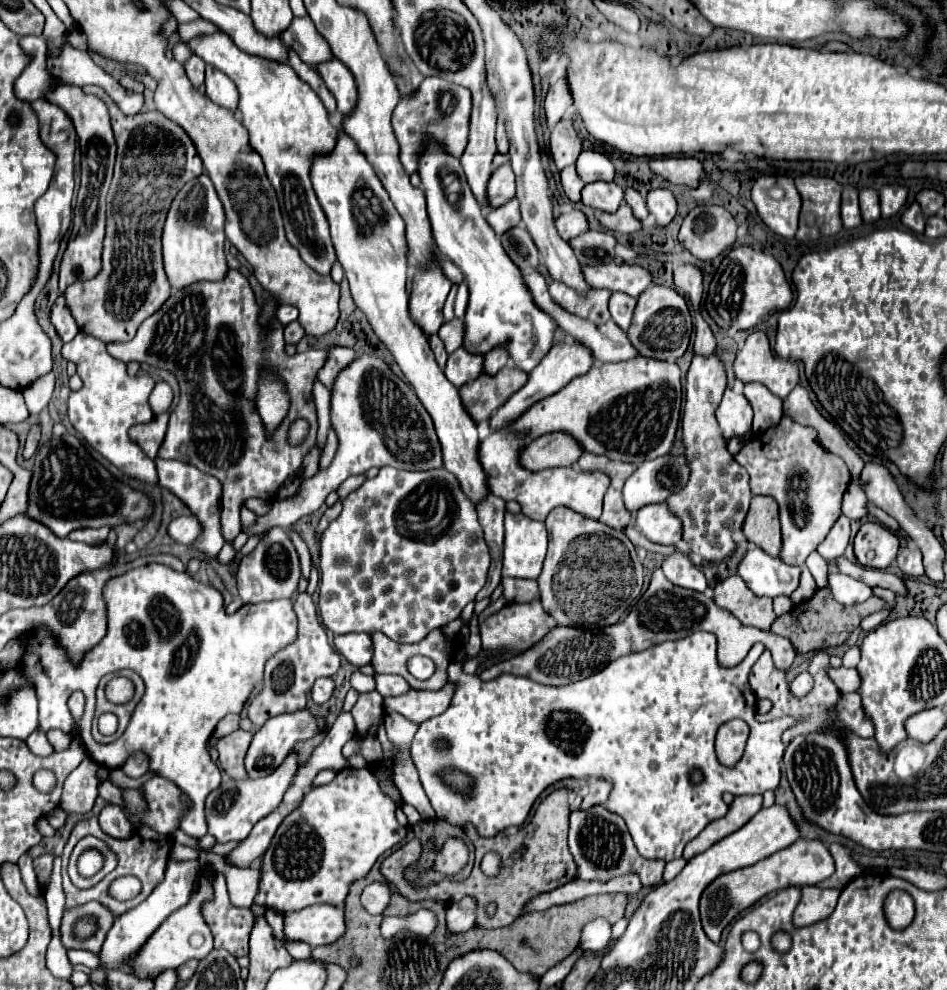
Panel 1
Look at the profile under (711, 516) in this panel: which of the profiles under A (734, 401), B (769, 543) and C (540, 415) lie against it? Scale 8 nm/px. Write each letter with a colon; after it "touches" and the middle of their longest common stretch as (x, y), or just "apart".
A: touches (715, 416)
B: touches (746, 513)
C: touches (683, 395)

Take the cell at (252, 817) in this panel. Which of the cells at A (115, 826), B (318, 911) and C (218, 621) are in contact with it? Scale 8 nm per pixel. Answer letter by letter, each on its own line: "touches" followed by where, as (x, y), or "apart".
A: apart
B: apart
C: touches (204, 806)

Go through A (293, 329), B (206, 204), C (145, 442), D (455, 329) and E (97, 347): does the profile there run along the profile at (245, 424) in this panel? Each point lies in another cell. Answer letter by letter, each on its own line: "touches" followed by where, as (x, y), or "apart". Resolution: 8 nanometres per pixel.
A: touches (283, 335)
B: touches (202, 281)
C: touches (164, 435)
D: apart
E: touches (115, 357)

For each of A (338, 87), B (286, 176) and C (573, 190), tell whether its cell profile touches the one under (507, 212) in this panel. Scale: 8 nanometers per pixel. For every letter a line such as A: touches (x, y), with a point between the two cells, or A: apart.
A: apart
B: apart
C: apart

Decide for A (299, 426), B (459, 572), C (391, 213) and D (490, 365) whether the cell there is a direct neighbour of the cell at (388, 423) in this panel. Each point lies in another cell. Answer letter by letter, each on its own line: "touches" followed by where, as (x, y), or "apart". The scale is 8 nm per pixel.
A: apart
B: touches (410, 470)
C: touches (429, 415)
D: apart

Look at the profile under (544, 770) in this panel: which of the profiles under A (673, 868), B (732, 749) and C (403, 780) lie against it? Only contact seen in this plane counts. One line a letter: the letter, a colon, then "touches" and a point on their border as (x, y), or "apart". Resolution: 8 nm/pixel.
A: touches (673, 859)
B: touches (745, 744)
C: touches (421, 784)

